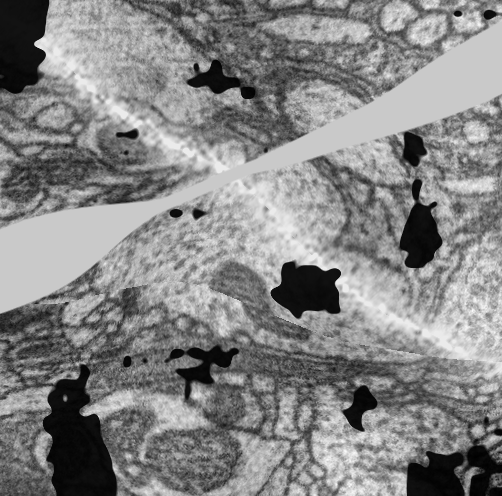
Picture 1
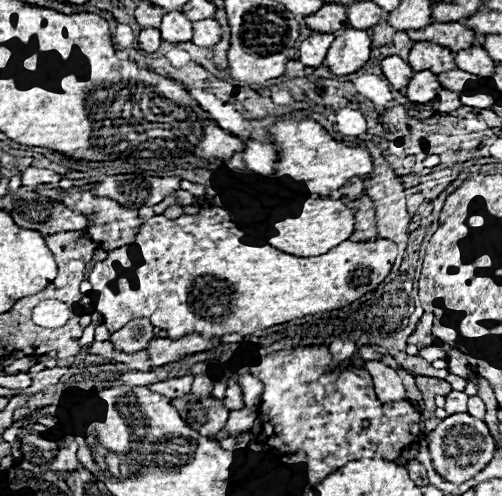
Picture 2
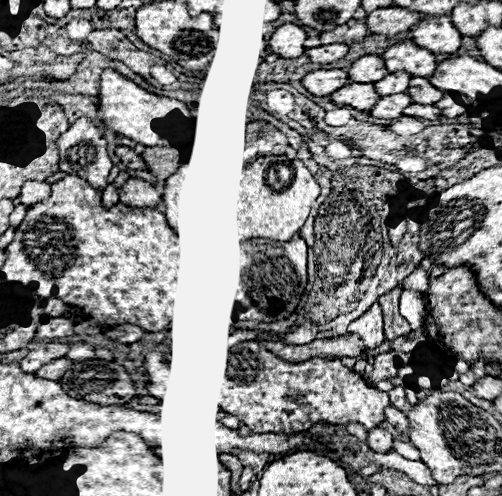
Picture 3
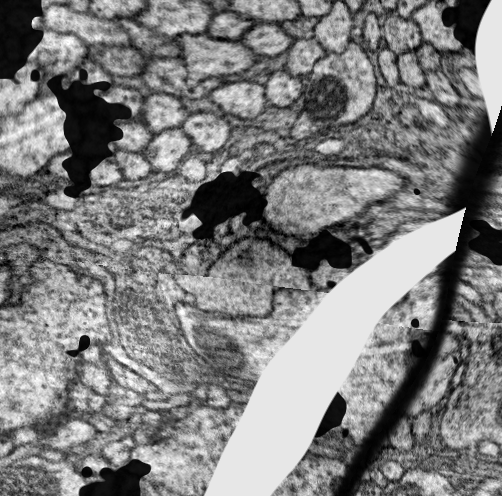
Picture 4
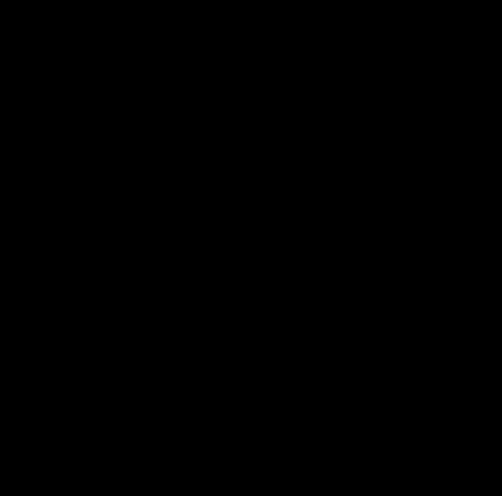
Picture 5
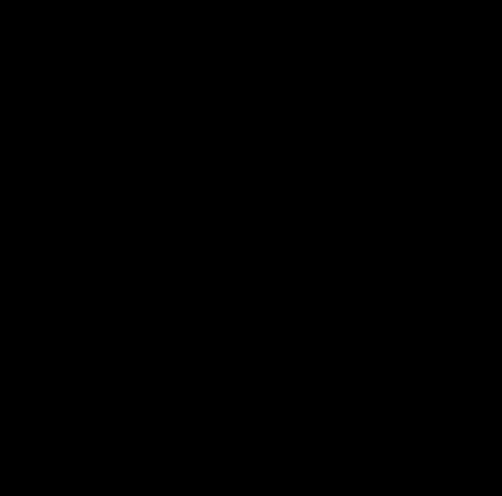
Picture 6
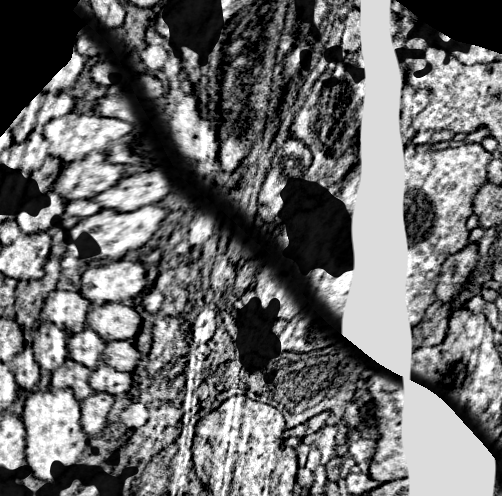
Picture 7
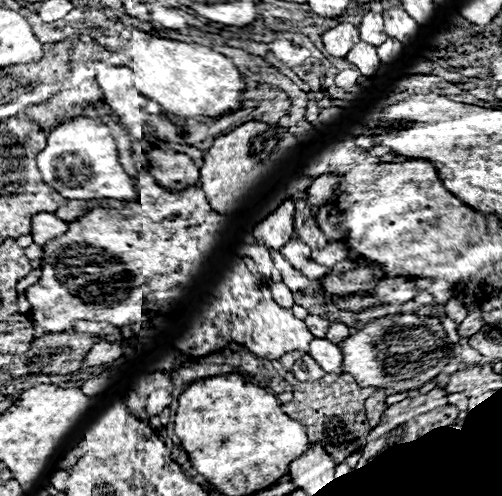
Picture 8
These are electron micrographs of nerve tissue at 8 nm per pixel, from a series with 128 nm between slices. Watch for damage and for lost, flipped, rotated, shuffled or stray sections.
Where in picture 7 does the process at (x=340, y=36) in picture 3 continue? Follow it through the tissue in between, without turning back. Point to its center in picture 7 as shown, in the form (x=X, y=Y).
(x=30, y=297)

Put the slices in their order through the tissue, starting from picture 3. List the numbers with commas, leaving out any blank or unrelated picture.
3, 8, 4, 7, 2, 1

